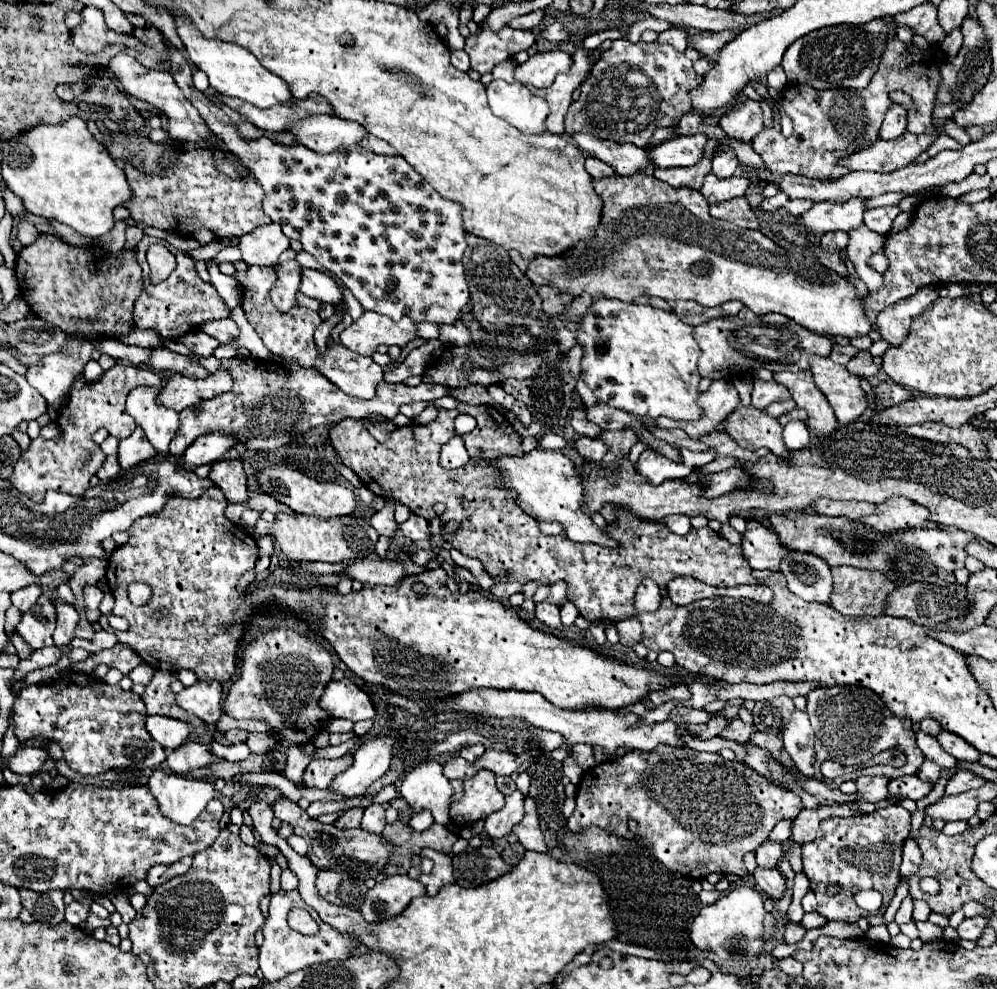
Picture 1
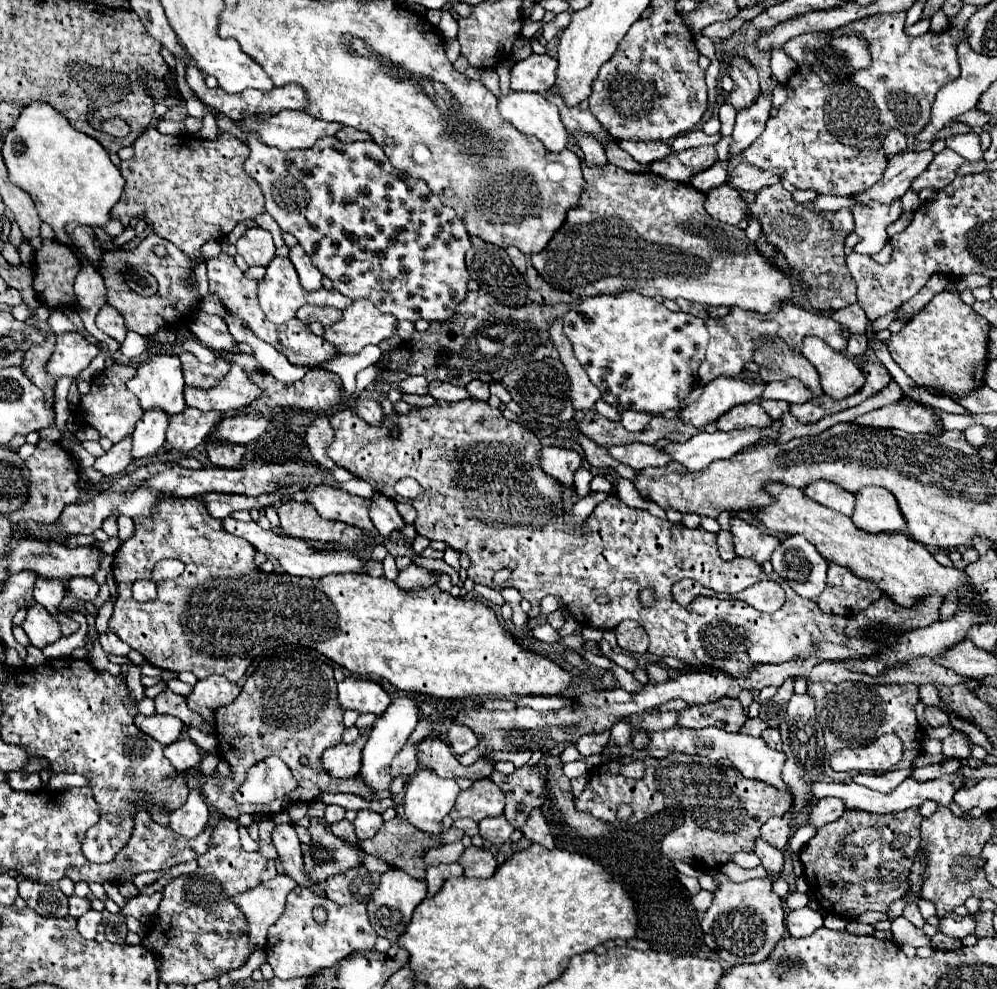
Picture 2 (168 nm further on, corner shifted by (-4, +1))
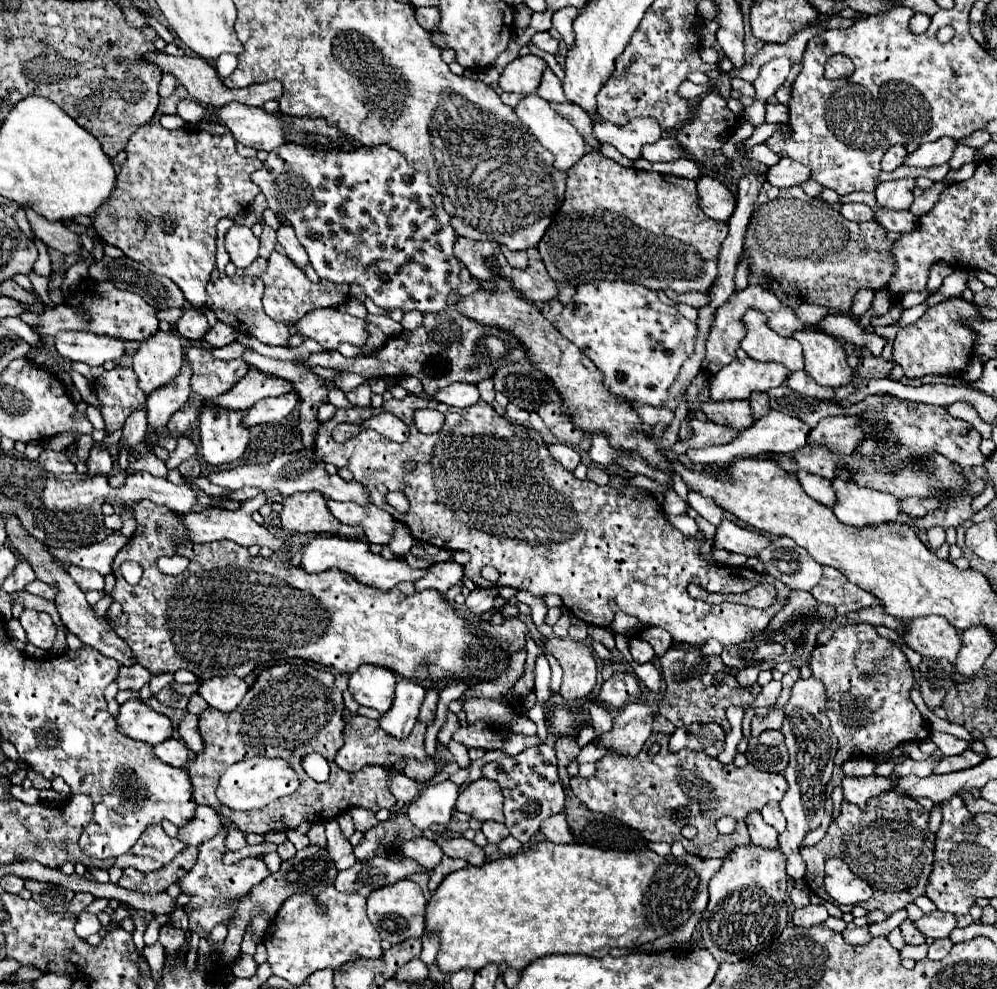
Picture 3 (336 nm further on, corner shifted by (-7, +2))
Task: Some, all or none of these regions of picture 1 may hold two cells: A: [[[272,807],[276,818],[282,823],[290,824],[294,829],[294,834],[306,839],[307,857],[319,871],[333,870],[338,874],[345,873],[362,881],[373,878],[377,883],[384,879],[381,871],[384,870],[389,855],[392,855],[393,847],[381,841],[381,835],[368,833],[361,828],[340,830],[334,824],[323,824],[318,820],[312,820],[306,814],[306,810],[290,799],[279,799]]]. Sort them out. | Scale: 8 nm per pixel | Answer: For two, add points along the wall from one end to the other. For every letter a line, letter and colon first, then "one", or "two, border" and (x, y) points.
A: one

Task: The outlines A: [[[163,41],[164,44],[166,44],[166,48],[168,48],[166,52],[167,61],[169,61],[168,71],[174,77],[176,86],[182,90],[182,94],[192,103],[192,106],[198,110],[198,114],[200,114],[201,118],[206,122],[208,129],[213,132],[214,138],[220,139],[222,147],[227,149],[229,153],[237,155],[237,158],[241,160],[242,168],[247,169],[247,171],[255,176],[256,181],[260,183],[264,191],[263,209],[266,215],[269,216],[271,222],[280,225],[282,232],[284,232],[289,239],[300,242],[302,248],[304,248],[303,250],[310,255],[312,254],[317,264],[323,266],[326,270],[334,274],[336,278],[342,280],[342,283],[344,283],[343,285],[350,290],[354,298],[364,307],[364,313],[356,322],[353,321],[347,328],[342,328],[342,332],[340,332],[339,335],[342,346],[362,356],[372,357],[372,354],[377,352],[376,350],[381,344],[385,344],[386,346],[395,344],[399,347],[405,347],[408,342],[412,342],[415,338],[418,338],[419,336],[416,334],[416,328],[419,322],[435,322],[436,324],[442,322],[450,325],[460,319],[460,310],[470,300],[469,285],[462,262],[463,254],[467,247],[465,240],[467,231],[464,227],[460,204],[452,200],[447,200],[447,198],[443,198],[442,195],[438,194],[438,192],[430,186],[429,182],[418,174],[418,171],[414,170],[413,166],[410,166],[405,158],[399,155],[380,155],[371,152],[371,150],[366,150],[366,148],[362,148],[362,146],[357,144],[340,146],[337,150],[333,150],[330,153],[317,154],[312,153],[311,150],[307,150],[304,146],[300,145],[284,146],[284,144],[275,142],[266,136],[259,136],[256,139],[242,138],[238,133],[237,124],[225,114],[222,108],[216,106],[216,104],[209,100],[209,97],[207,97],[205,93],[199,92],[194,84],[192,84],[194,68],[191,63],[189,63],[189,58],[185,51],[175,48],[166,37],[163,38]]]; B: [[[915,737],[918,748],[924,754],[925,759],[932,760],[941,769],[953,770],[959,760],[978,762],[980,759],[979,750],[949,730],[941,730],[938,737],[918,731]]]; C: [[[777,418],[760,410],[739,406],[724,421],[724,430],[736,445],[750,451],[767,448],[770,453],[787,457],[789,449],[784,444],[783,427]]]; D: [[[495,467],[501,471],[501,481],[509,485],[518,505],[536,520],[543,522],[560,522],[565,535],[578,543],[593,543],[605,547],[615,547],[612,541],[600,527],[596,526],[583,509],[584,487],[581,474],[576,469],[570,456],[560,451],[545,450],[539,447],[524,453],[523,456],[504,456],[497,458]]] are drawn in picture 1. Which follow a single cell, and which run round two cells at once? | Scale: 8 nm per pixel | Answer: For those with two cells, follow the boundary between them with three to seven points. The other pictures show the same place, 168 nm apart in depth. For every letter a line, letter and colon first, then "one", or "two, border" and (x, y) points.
A: two, border (365, 311), (376, 311), (388, 315), (395, 320), (401, 316), (408, 316), (416, 323)
B: two, border (937, 737), (938, 743), (956, 761)
C: one
D: one

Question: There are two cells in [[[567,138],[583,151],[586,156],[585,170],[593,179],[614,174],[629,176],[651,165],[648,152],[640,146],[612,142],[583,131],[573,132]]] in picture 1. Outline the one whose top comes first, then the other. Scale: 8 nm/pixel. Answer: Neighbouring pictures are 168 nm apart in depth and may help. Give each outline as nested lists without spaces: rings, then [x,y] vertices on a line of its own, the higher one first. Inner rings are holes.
[[[583,131],[573,132],[567,138],[571,139],[585,156],[594,156],[601,162],[606,162],[619,175],[636,174],[639,169],[651,165],[648,152],[640,146],[612,142]]]
[[[589,155],[585,157],[585,170],[588,174],[591,174],[593,179],[610,177],[616,174],[616,171],[606,162],[601,162],[599,159],[594,158],[594,156]]]

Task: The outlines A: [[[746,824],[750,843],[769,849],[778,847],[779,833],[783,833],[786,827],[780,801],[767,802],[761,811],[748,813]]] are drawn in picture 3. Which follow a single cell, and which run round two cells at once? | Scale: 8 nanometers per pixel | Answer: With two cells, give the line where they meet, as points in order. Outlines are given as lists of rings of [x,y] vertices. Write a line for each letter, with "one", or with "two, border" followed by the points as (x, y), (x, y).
A: two, border (760, 811), (760, 815), (778, 833)

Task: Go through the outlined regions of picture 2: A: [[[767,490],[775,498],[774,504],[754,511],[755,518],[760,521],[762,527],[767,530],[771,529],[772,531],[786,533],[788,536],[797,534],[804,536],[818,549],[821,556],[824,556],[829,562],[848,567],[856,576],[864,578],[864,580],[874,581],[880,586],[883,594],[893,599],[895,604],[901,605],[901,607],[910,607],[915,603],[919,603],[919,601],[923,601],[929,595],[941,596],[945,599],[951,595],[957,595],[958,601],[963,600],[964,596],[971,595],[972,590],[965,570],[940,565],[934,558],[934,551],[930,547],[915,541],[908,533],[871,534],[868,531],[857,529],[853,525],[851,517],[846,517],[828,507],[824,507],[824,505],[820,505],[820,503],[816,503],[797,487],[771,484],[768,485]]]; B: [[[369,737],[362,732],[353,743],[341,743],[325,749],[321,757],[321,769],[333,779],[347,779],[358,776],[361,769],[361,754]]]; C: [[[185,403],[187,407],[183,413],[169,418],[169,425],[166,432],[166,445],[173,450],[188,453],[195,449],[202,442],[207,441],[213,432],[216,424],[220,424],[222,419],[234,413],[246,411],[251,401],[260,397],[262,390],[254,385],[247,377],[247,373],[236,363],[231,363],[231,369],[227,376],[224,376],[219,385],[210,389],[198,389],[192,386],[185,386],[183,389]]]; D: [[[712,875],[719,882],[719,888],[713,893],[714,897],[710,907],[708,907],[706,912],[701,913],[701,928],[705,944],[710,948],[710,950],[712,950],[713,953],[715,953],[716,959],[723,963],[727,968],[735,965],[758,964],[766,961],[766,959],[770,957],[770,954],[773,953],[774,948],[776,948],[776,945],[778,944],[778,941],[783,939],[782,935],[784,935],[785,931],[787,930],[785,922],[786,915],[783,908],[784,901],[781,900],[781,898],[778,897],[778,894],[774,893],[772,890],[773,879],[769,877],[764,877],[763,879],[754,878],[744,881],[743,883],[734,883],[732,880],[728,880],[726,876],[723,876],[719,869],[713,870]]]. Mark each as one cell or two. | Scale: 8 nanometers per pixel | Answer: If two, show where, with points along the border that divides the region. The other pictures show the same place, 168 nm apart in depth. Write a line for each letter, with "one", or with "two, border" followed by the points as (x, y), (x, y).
A: one
B: one
C: two, border (187, 406), (198, 408), (202, 411), (219, 410), (227, 415)
D: one

